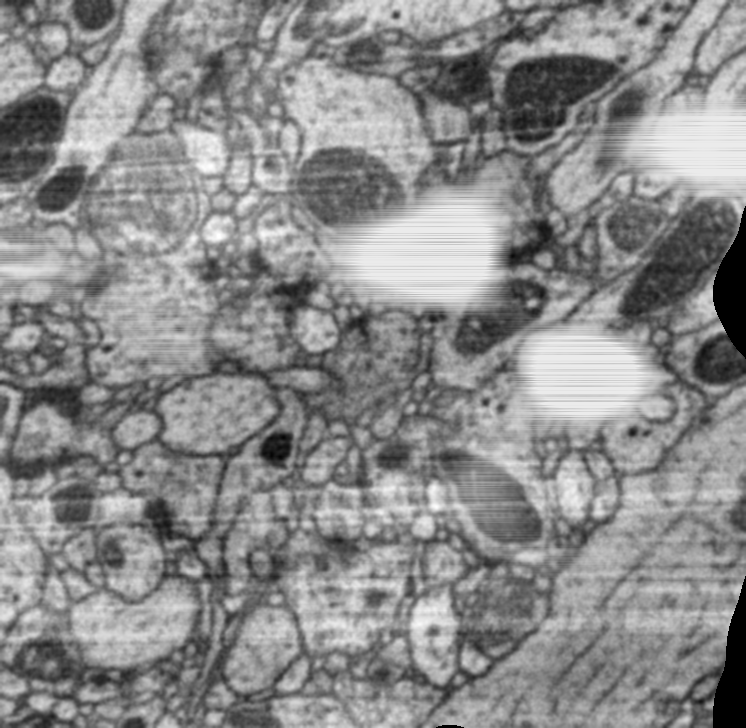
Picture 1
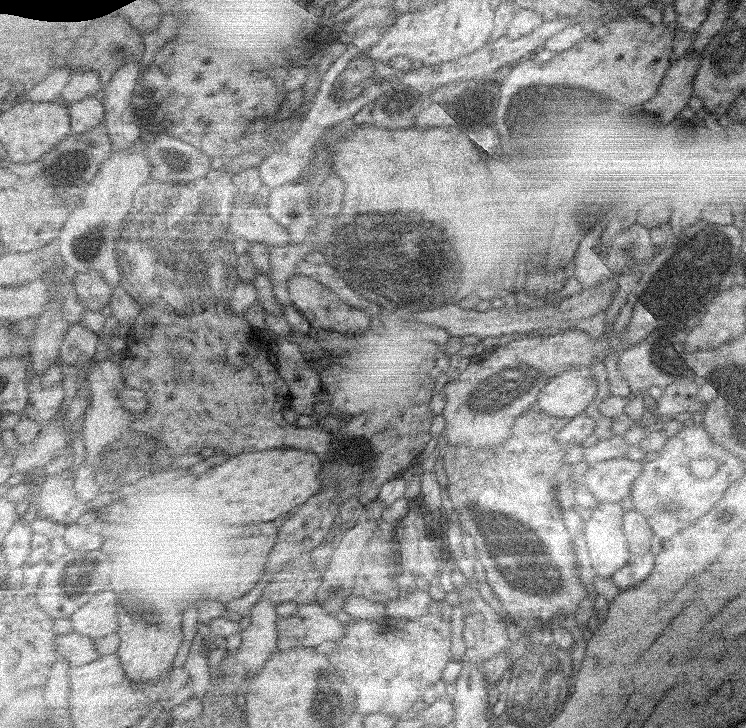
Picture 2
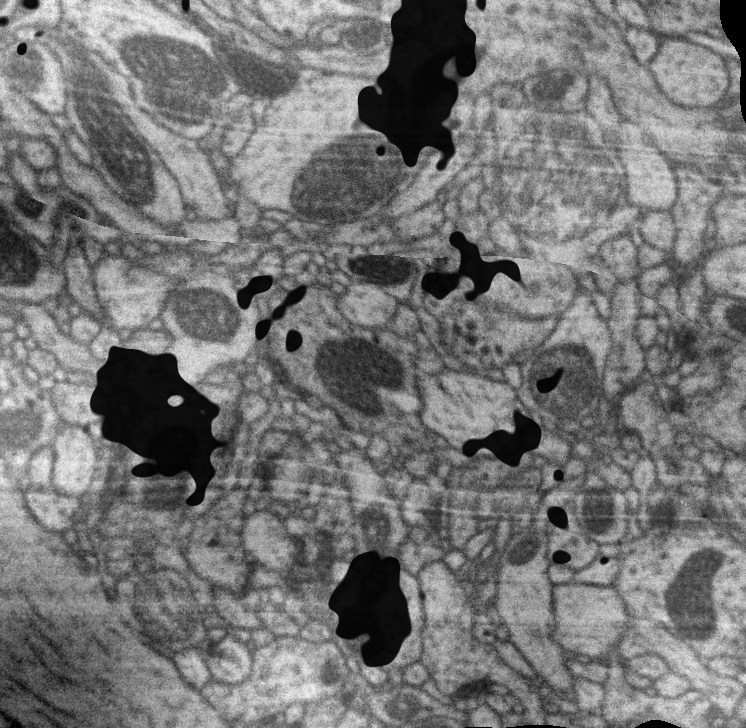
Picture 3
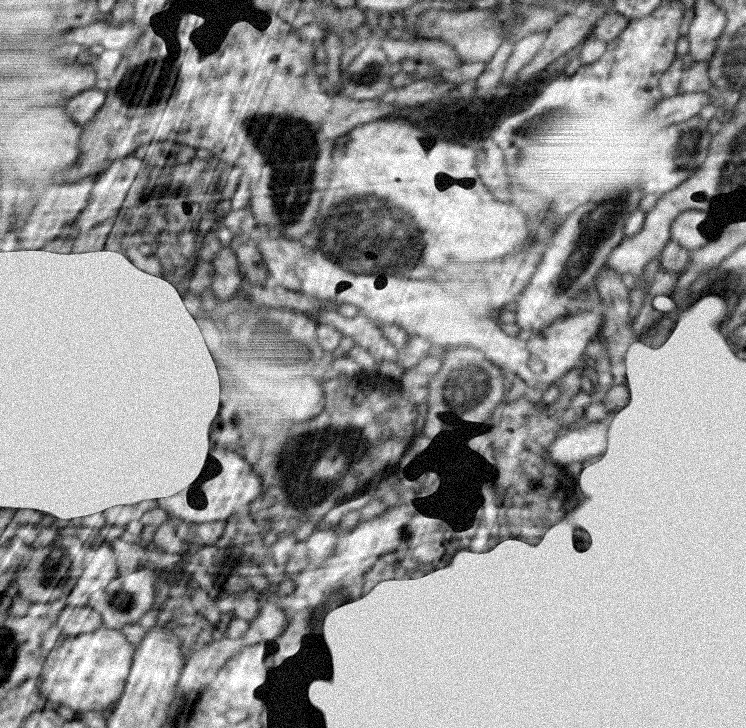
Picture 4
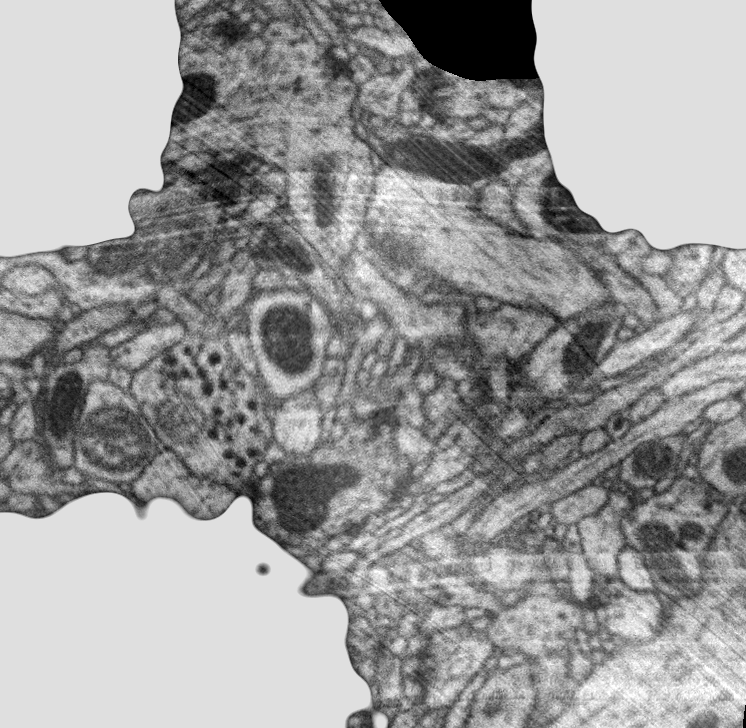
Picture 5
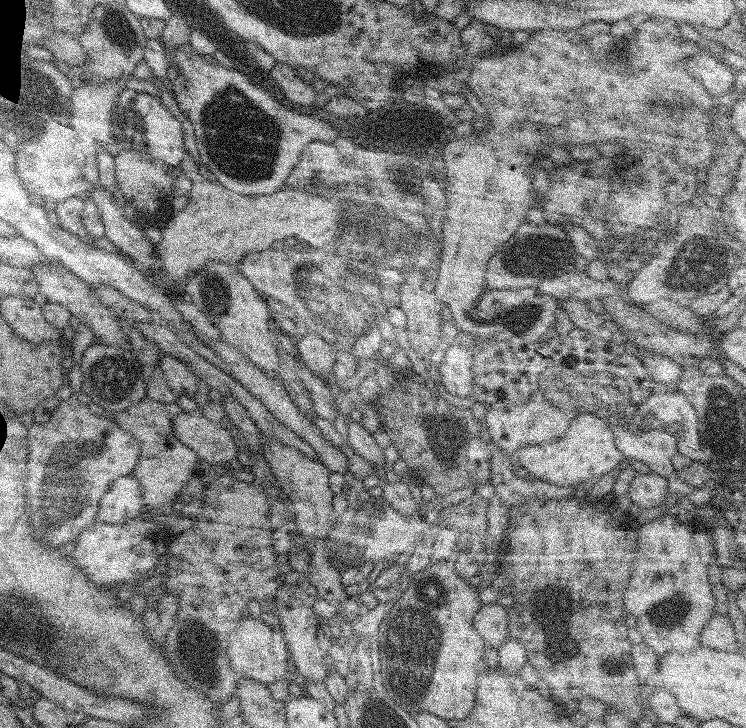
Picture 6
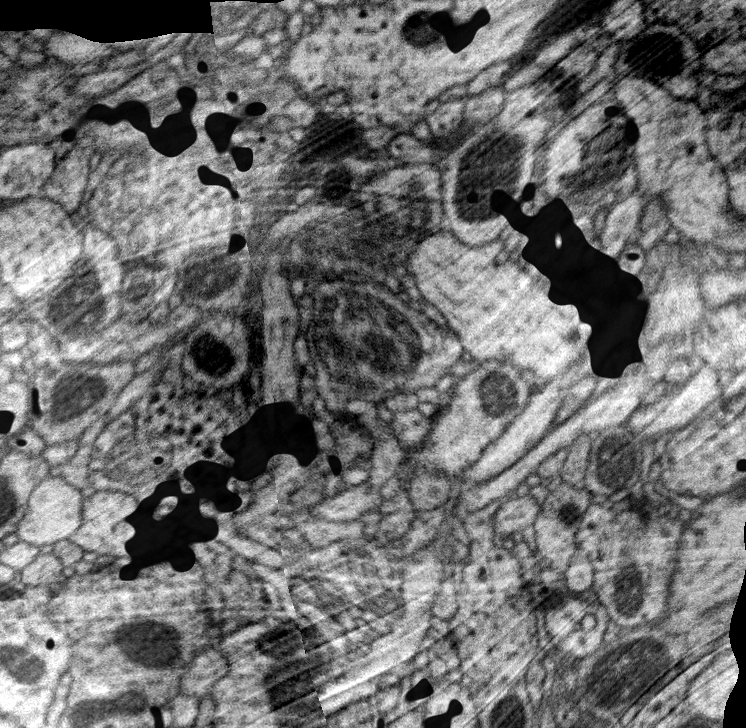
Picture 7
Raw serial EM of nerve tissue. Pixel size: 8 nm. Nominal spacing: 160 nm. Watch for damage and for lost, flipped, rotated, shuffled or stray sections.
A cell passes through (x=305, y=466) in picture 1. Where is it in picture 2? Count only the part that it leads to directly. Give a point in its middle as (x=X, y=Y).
(x=347, y=552)

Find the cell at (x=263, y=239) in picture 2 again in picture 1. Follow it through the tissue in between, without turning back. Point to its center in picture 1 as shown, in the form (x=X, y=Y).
(x=208, y=151)

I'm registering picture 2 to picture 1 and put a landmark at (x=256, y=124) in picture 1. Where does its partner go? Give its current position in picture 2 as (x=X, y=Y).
(x=287, y=183)

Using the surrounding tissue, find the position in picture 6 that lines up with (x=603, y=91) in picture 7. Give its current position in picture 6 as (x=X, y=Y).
(x=150, y=74)

